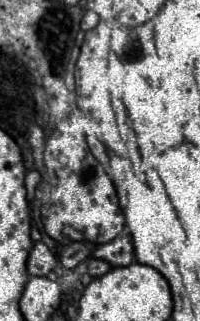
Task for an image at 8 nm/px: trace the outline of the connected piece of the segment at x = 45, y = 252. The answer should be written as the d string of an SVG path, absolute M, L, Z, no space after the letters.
M35 242L29 252L27 272L37 276L47 276L53 270L53 266L55 266L55 256L51 254L51 250L43 242Z

